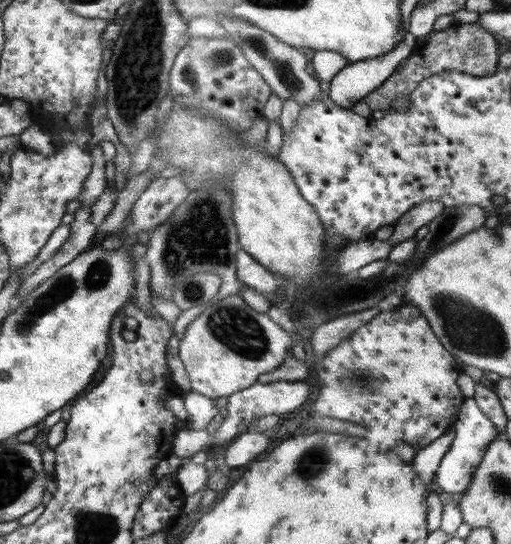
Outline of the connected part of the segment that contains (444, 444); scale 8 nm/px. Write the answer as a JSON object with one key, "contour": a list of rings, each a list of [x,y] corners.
{"contour":[[[452,428],[450,433],[444,433],[440,438],[421,448],[414,457],[414,468],[419,477],[432,489],[435,488],[435,472],[441,463],[442,457],[448,452],[455,437]]]}

